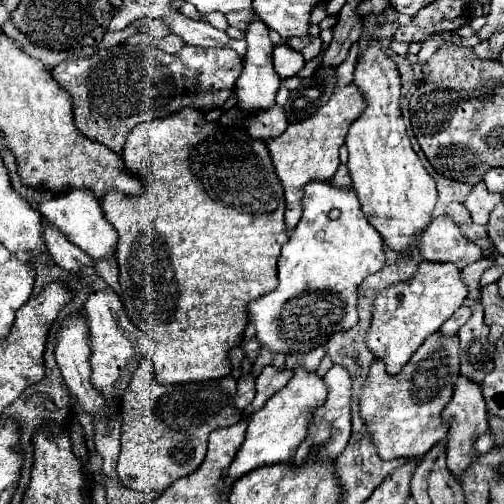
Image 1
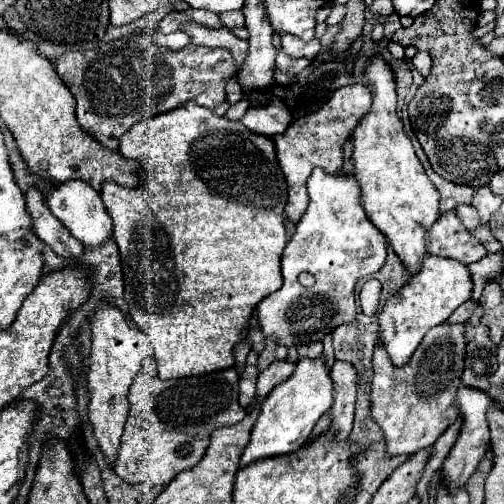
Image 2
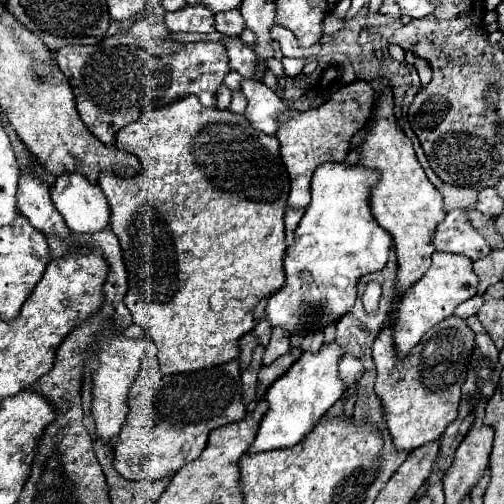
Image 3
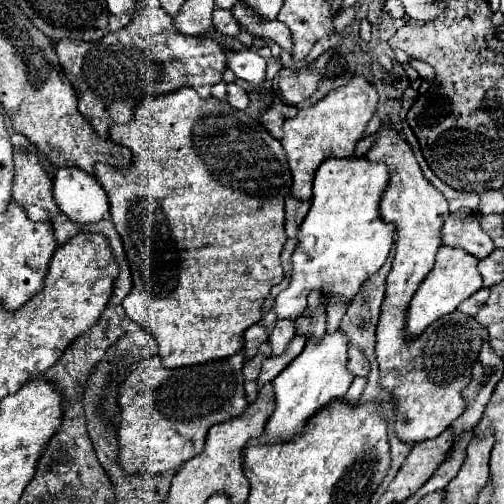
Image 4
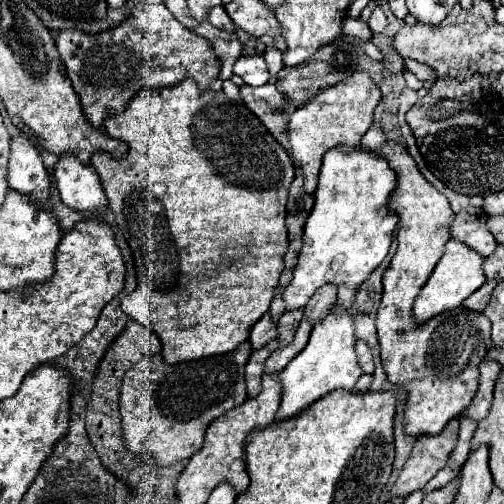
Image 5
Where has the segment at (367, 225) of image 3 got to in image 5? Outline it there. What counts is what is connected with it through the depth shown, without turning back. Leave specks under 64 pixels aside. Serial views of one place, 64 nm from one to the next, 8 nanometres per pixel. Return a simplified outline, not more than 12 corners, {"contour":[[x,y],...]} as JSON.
{"contour":[[324,154],[286,312],[360,286],[398,222],[394,170]]}

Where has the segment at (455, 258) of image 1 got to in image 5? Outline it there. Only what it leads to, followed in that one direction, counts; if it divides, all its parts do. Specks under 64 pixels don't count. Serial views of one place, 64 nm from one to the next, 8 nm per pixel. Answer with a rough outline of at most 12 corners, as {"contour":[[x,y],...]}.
{"contour":[[482,208],[460,210],[450,238],[468,244],[484,258],[498,244],[488,232]]}

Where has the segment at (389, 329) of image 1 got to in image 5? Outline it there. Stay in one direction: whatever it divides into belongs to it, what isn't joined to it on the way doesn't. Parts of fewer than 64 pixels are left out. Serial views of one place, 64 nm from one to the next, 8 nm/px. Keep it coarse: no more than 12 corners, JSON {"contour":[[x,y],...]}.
{"contour":[[450,240],[414,322],[458,308],[486,282],[480,254]]}

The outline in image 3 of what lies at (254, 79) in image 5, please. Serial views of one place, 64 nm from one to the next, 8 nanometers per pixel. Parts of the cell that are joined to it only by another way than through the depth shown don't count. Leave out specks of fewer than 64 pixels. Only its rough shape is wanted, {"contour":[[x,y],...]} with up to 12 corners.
{"contour":[[224,36],[230,66],[254,76],[254,52],[238,36]]}

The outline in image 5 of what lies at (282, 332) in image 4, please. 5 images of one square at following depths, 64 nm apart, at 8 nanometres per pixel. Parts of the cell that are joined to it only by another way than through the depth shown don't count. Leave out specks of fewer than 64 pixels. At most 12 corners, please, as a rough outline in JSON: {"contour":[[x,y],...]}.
{"contour":[[302,310],[284,312],[278,328],[278,350],[292,340]]}

